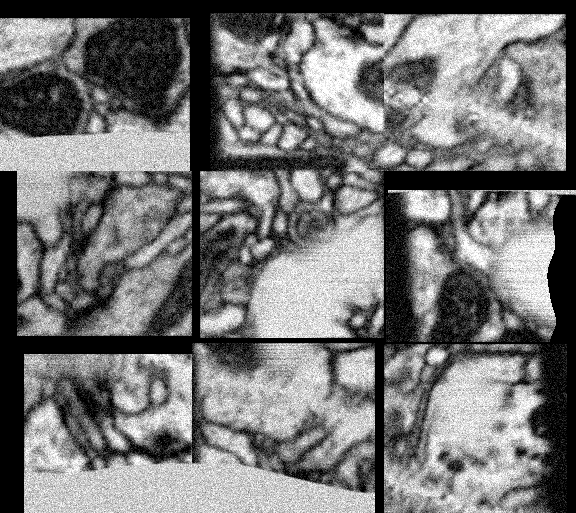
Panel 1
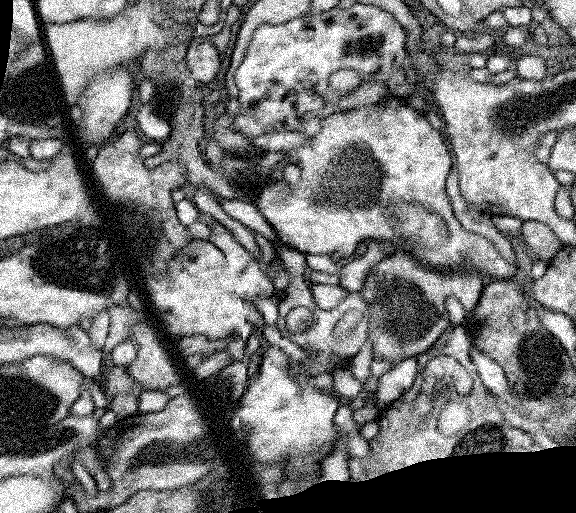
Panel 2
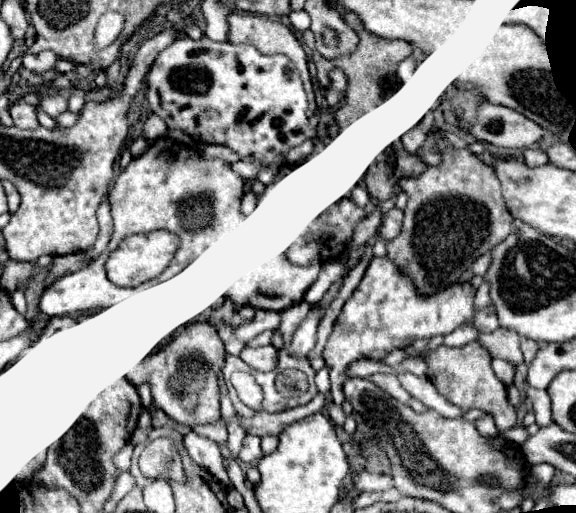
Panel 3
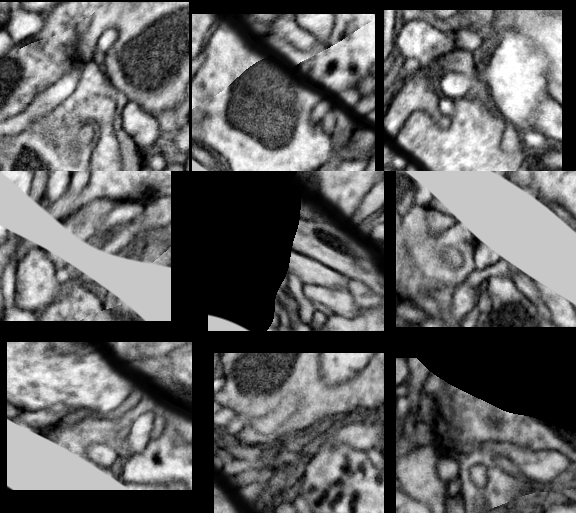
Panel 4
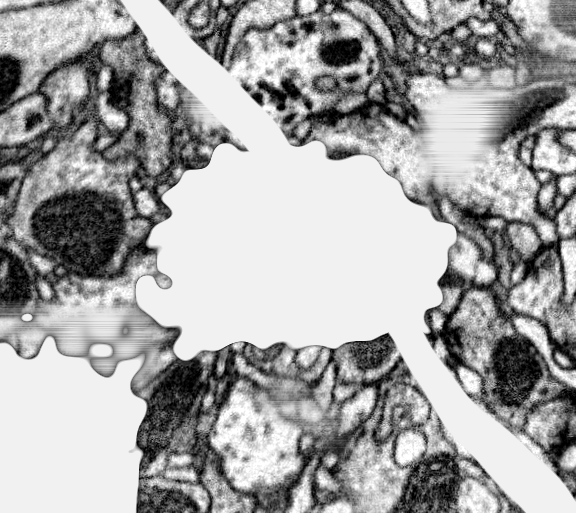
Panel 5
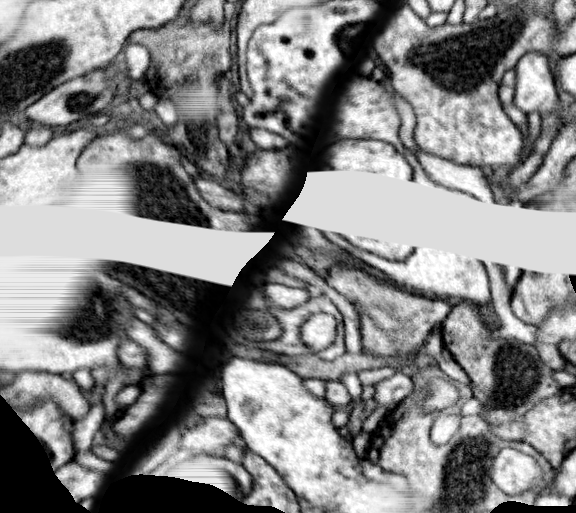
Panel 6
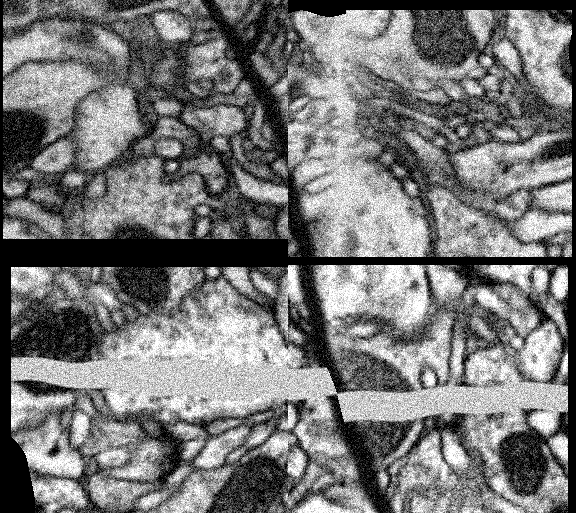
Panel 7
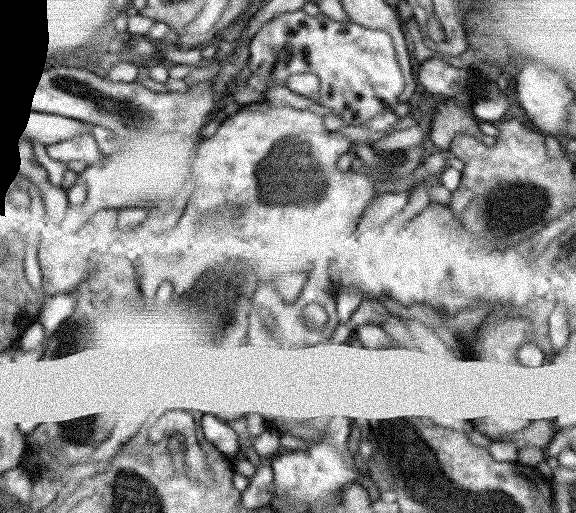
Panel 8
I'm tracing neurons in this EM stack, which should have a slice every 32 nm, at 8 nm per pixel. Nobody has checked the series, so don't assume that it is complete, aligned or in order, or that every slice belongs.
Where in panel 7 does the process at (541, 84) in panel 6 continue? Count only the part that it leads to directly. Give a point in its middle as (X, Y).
(533, 227)

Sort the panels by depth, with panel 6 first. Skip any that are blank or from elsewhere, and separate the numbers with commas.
6, 1, 3, 5, 2, 8, 4, 7

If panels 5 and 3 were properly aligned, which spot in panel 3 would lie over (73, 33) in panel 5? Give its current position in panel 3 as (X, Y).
(436, 28)

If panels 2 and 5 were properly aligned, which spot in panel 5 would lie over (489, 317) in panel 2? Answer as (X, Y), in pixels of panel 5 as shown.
(467, 325)

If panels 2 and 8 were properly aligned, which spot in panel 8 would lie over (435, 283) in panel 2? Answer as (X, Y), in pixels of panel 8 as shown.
(183, 270)

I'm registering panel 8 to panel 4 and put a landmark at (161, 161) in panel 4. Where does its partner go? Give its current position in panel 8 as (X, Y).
(250, 466)

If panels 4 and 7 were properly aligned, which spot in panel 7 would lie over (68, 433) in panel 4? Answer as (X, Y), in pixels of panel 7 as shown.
(151, 442)

